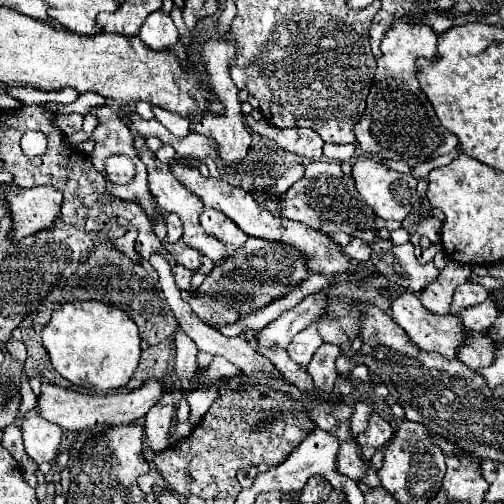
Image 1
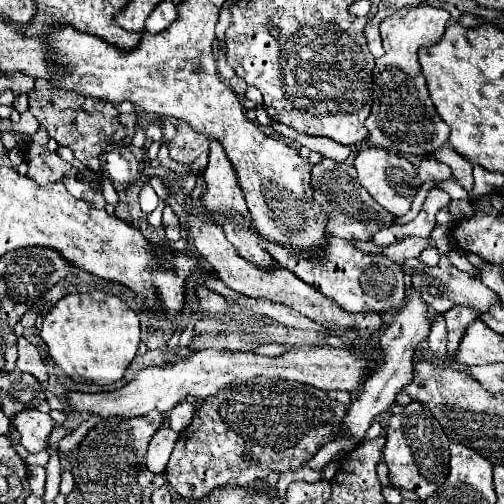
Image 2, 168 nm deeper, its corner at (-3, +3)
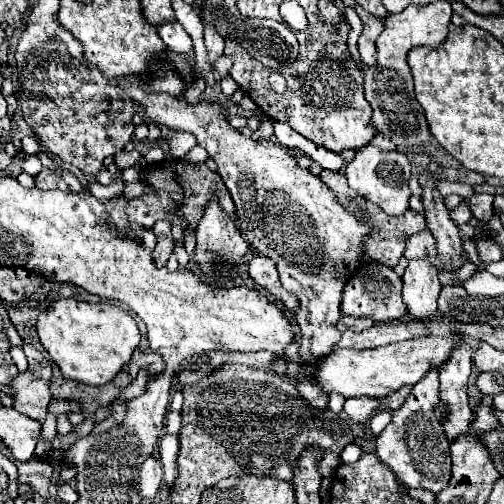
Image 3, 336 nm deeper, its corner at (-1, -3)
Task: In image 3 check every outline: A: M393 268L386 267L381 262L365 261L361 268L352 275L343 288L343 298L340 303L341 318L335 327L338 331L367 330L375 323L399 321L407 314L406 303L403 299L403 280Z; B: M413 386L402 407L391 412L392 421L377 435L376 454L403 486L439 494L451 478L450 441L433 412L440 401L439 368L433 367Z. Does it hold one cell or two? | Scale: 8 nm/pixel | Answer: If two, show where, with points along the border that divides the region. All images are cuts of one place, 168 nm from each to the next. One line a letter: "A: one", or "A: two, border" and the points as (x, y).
A: two, border (341, 315), (365, 316), (374, 323)
B: one

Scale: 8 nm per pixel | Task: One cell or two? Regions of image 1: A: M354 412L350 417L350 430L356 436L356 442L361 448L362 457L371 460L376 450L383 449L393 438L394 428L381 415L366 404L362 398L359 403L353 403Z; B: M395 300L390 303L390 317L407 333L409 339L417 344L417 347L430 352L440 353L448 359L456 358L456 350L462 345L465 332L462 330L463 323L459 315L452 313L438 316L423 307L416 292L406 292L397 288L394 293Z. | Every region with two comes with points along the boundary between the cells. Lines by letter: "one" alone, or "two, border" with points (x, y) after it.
A: two, border (374, 412), (367, 419), (367, 427), (356, 436)
B: one

